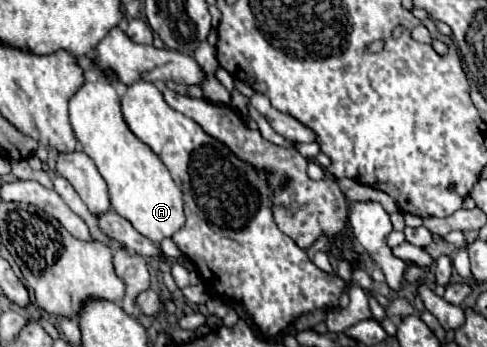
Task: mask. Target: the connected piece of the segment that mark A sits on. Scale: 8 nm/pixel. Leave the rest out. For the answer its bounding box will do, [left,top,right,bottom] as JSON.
[69,80,183,242]

